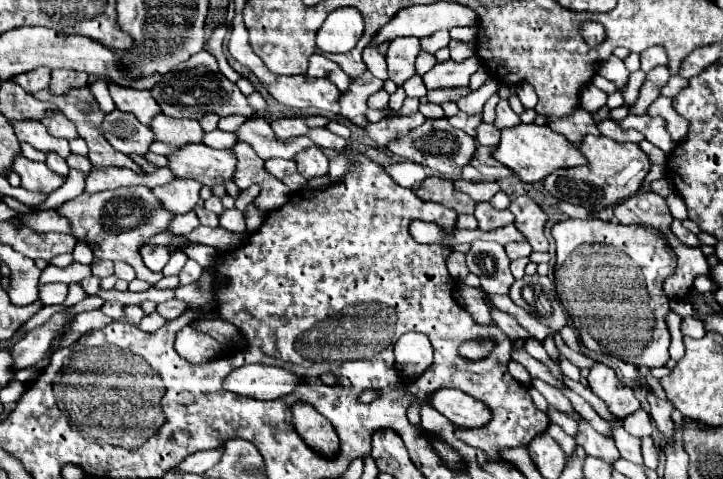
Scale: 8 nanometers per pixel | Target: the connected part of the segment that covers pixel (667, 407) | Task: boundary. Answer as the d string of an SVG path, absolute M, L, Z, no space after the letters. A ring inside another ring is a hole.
M647 392L647 402L649 402L649 406L651 406L651 418L655 420L655 424L657 424L657 428L661 430L661 434L665 436L665 438L669 438L671 434L673 434L673 430L675 430L675 424L673 424L673 420L671 420L671 412L673 412L673 406L667 402L667 400L663 400L663 398L659 398L655 392Z

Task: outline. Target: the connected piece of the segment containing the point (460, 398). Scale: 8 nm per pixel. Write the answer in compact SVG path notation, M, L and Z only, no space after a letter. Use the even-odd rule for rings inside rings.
M453 388L437 390L425 402L431 404L441 414L445 414L451 422L463 428L481 428L491 418L491 412L483 402L471 398L469 394L461 390L453 390Z

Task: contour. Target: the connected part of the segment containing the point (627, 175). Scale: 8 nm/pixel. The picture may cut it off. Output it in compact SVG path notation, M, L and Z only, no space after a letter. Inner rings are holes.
M587 136L581 140L581 144L577 144L577 148L587 158L587 164L549 174L543 180L543 184L545 184L545 190L551 196L555 196L557 200L565 200L569 204L577 204L577 206L583 206L593 212L607 208L607 206L615 206L623 198L633 196L639 190L645 174L651 168L647 154L637 144L631 144L631 142L619 144L605 136ZM593 190L597 196L583 196L589 192L593 194Z

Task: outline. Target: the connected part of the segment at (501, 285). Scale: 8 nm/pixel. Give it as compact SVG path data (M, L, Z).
M475 240L465 256L469 270L481 278L481 288L487 294L509 292L509 286L515 282L515 278L509 272L509 258L501 244Z

